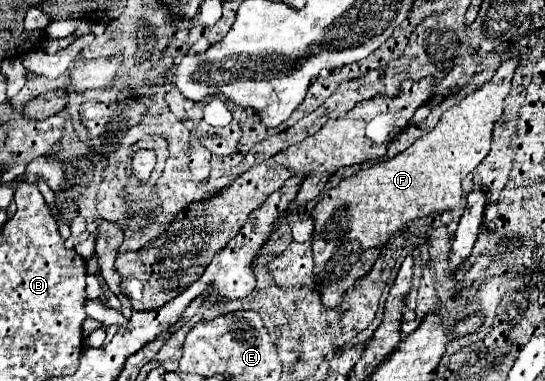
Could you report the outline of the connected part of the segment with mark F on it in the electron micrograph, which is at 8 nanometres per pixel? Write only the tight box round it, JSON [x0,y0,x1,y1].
[313,53,519,307]

